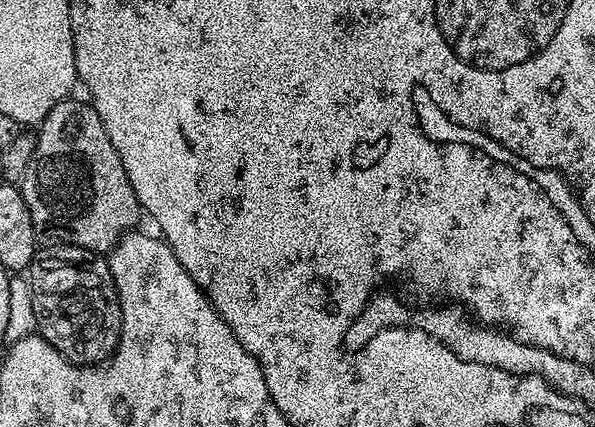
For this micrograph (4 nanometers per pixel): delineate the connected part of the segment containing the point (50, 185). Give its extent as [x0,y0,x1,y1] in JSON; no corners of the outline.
[19,97,143,253]

